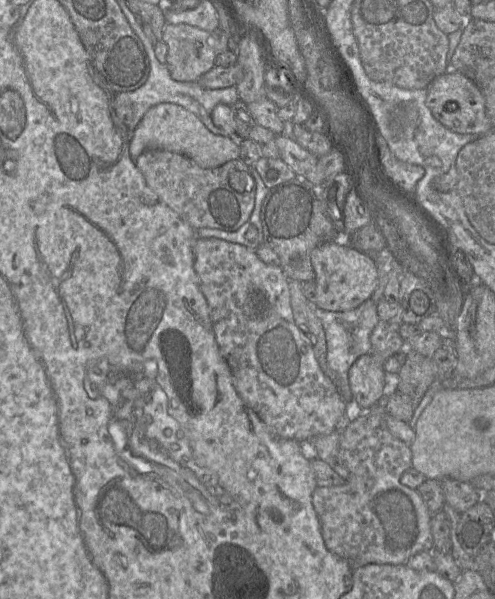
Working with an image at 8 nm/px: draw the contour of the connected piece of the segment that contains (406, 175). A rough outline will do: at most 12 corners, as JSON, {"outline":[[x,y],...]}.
{"outline":[[377,137],[385,172],[414,192],[423,167],[393,159],[386,141]]}

